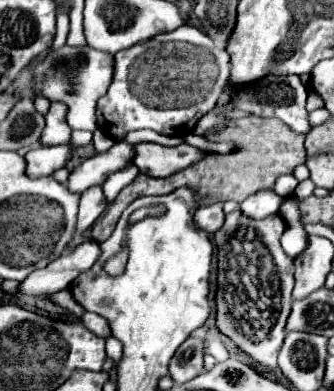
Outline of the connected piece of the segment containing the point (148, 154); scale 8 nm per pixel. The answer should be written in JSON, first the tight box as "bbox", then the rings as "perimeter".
{"bbox":[134,143,206,177],"perimeter":[[[138,143],[134,165],[140,173],[150,177],[170,177],[176,171],[190,167],[206,157],[206,151],[192,147],[188,143],[176,147],[164,147],[158,143]]]}

